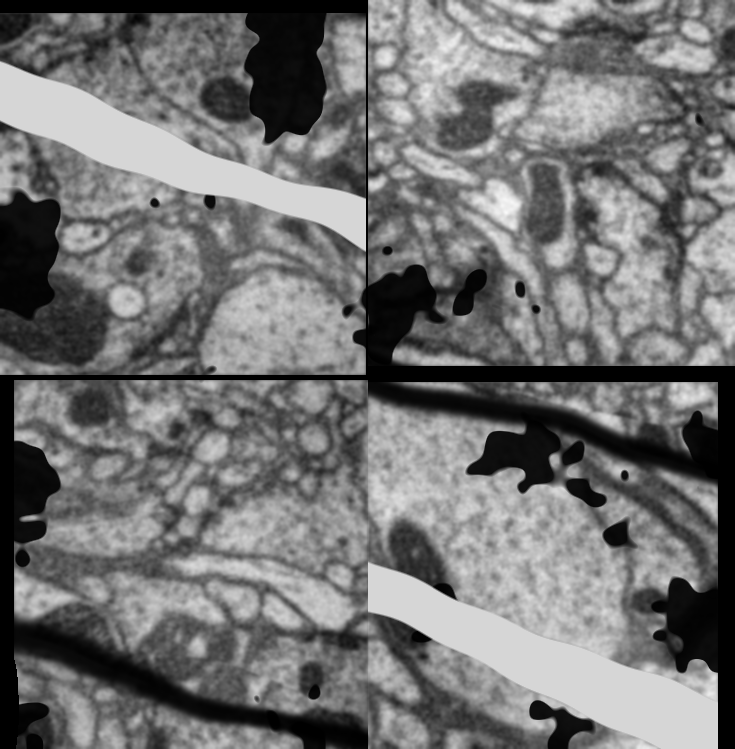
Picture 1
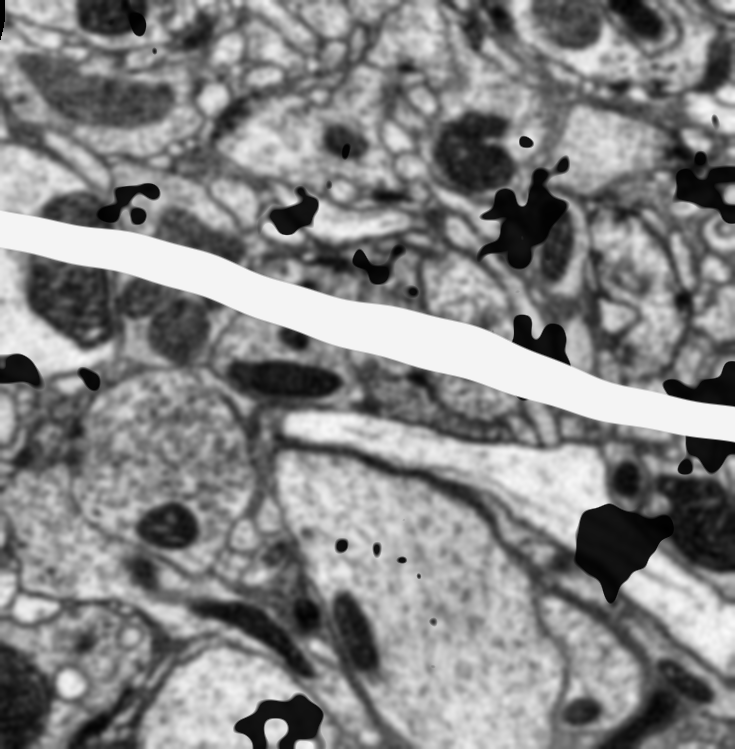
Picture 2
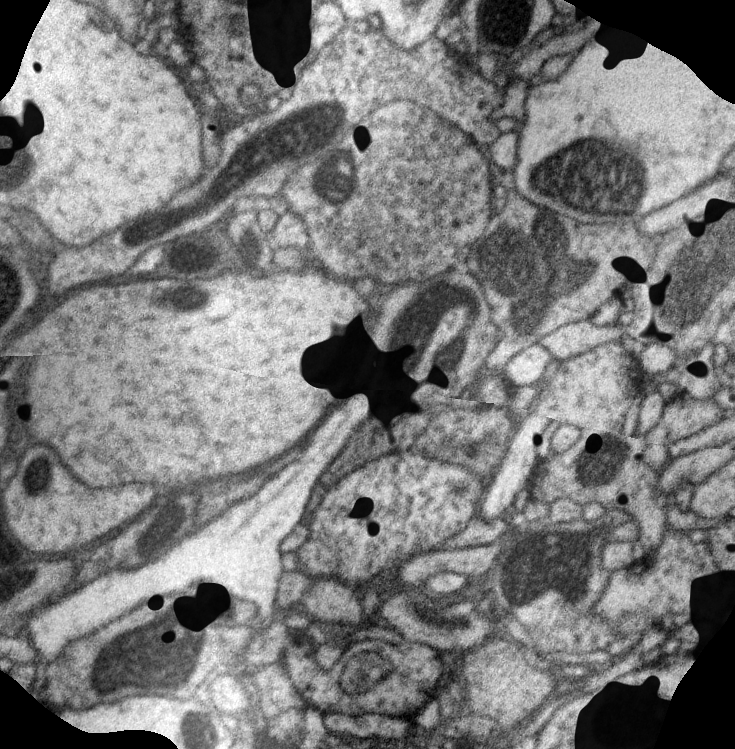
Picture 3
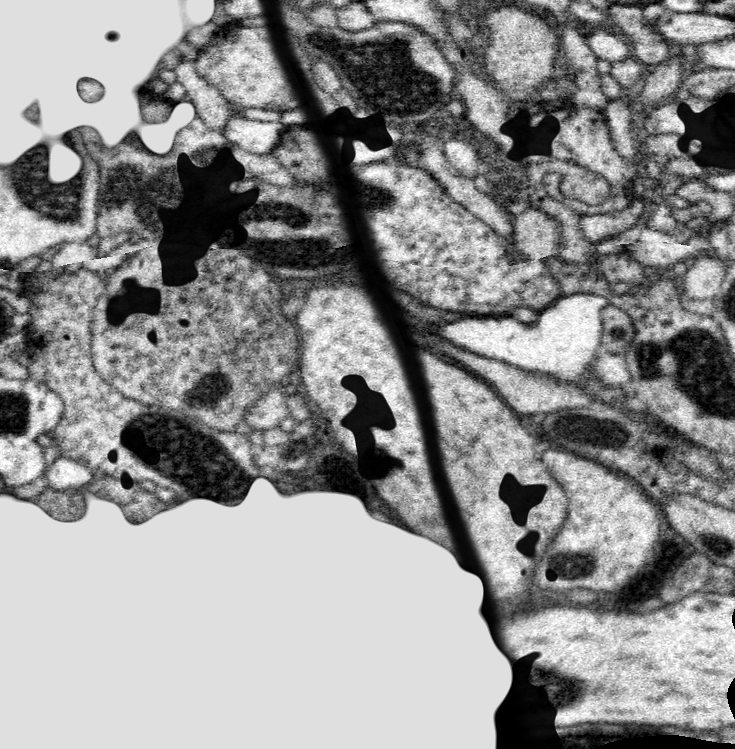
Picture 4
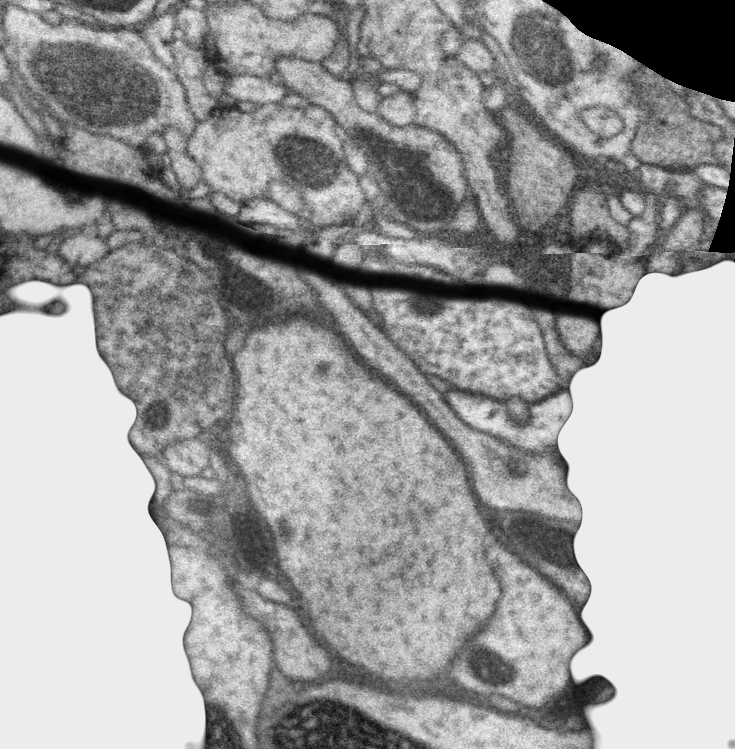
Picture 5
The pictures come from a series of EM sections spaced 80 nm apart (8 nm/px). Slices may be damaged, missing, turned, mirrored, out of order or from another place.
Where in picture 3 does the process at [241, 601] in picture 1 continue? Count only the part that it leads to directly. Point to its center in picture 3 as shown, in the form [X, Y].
[574, 338]

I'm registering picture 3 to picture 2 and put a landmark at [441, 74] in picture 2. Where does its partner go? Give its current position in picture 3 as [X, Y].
[633, 581]

